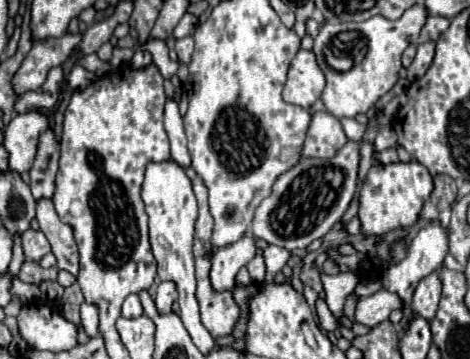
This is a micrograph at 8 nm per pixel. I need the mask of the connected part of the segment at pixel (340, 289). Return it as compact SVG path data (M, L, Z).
M321 273L321 281L323 281L323 289L327 293L325 301L331 309L331 313L335 317L339 317L343 313L343 303L345 303L345 297L353 291L353 285L349 283L357 283L359 277L355 273L339 273L339 275L325 275Z

